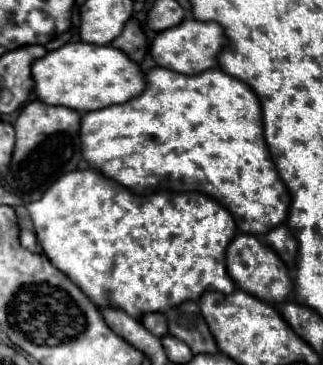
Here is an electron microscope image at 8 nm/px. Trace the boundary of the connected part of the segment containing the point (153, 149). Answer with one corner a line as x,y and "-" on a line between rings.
156,66
148,70
144,78
146,88
140,96
124,104
82,114
82,158
90,164
90,168
138,196
154,194
154,190
146,188
164,188
164,192
198,190
208,194
232,214
238,230
244,234
264,236
268,230
282,224
288,214
290,198
284,182
280,182
280,176
276,174
274,162
268,160
270,152
264,142
262,108
250,86
224,74
220,68
186,76

